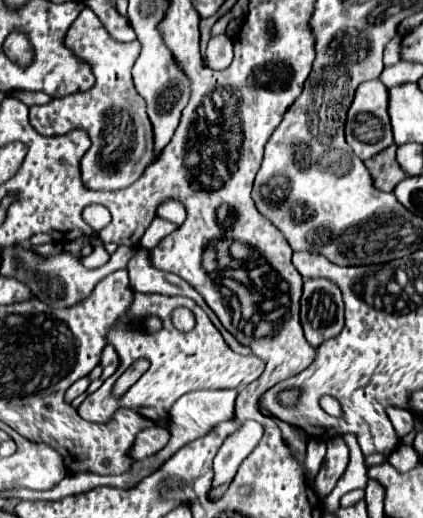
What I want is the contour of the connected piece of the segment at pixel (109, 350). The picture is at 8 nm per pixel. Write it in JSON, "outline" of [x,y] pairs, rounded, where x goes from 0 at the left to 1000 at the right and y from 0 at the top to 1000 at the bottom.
{"outline":[[[251,666],[246,670],[246,678],[241,678],[241,689],[236,689],[236,705],[241,705],[241,712],[246,712],[246,720],[241,720],[241,732],[255,732],[274,712],[279,712],[279,685],[274,685],[274,678],[270,678],[270,670],[265,666]]]}

